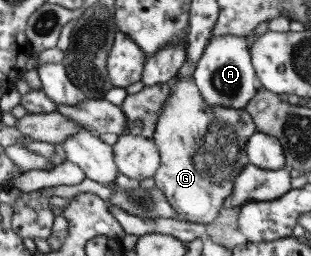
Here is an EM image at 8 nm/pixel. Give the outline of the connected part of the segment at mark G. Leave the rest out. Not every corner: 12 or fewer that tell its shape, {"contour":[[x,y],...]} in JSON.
{"contour":[[171,78],[150,136],[155,187],[206,225],[233,191],[256,132]]}

